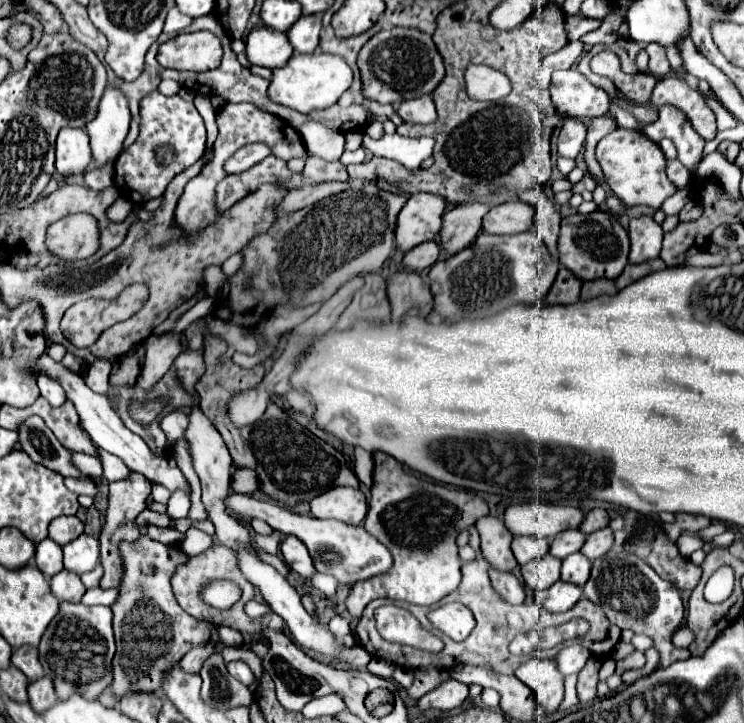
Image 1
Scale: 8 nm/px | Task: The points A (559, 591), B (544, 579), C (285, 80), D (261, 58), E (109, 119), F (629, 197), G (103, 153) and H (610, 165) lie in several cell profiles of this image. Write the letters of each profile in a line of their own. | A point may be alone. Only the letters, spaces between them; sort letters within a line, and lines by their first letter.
A
B
C
D
E G
F H

